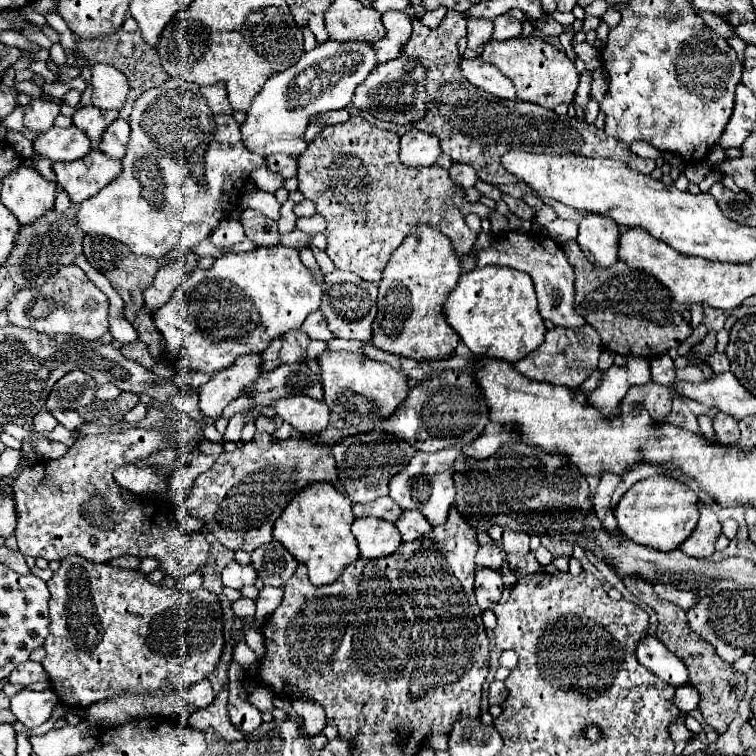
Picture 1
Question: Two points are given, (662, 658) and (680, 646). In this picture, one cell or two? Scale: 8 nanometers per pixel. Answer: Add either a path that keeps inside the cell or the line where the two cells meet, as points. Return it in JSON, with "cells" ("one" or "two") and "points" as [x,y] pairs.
{"cells":"two","points":[[656,637],[674,655],[676,655],[678,659],[681,659],[682,663],[684,663],[686,669],[688,670],[688,683]]}

